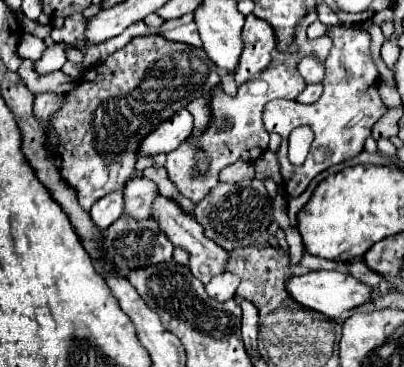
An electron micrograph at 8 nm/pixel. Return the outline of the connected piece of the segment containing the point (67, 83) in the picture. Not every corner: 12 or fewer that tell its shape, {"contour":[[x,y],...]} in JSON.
{"contour":[[23,59],[19,77],[31,93],[69,93],[76,81],[61,71],[49,77],[33,73]]}

